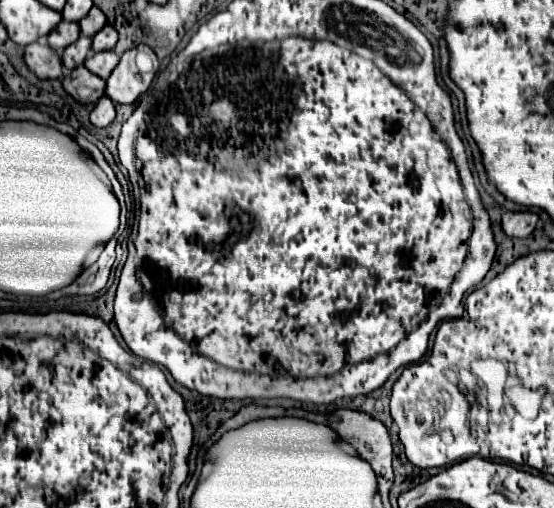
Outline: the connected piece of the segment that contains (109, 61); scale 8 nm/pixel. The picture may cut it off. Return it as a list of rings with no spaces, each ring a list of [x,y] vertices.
[[[98,51],[98,53],[90,53],[84,65],[92,73],[96,73],[98,77],[108,79],[110,73],[112,73],[112,69],[118,65],[118,61],[120,61],[120,57],[114,55],[114,51]]]

